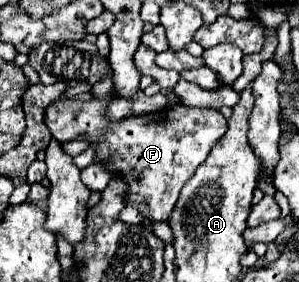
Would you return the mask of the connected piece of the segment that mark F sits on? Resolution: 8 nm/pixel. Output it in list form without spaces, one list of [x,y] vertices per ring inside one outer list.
[[[57,99],[47,107],[45,123],[47,123],[51,135],[61,143],[77,139],[77,137],[89,139],[91,147],[97,149],[97,159],[105,159],[109,171],[117,171],[129,181],[131,189],[127,193],[127,203],[133,205],[135,209],[139,209],[147,221],[165,221],[167,213],[171,213],[171,207],[175,205],[175,197],[179,197],[179,189],[185,185],[187,179],[193,177],[195,169],[207,159],[211,149],[225,135],[227,119],[215,109],[167,107],[167,109],[161,109],[157,113],[139,115],[139,117],[131,117],[125,121],[111,123],[111,121],[107,121],[105,111],[107,111],[107,103],[99,101],[99,99],[91,99],[91,101]]]

